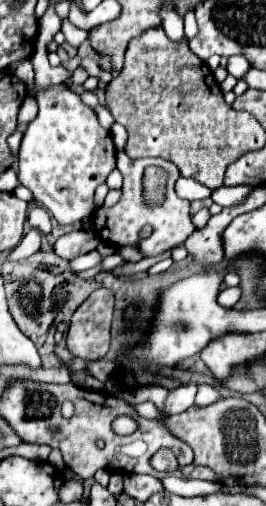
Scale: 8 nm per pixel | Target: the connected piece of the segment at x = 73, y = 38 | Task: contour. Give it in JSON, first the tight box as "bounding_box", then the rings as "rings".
{"bounding_box":[61,20,87,46],"rings":[[[69,20],[63,22],[61,32],[65,34],[65,38],[67,38],[67,42],[69,42],[71,46],[81,46],[81,42],[87,38],[87,32],[81,30],[81,28],[77,28],[77,26],[73,26]]]}

